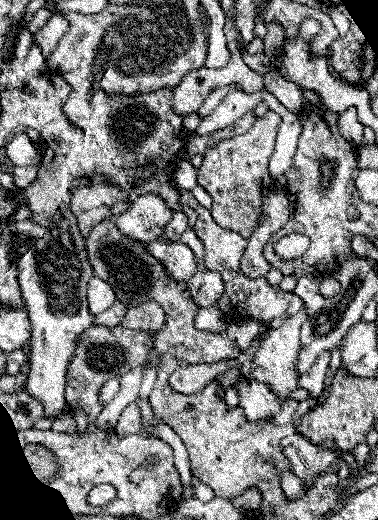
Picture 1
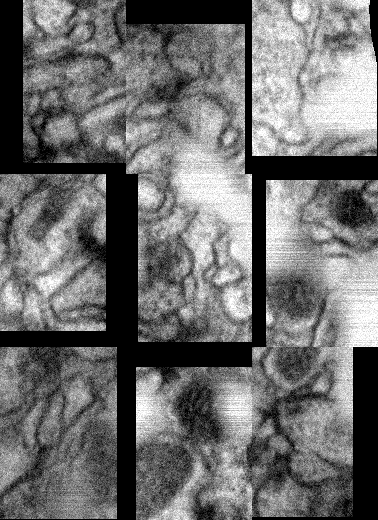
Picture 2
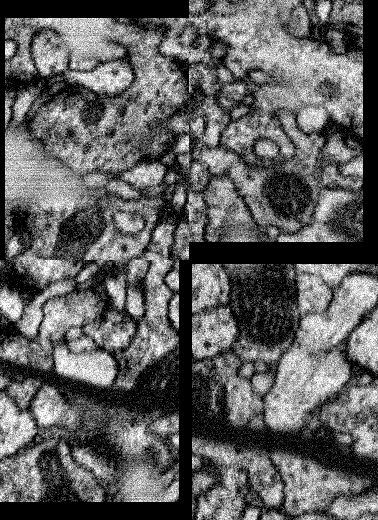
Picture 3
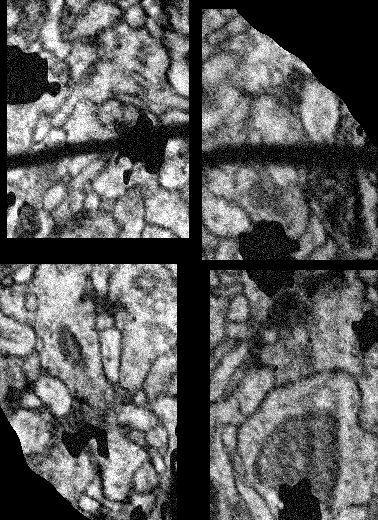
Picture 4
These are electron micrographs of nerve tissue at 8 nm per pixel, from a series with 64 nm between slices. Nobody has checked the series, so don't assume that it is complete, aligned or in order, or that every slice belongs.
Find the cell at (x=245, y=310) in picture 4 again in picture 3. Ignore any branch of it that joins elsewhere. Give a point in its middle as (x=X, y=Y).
(x=136, y=304)

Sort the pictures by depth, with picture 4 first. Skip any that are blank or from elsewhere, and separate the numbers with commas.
4, 1, 2, 3

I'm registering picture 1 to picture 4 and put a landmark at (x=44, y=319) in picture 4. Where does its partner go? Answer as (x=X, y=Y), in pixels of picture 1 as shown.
(x=344, y=195)

